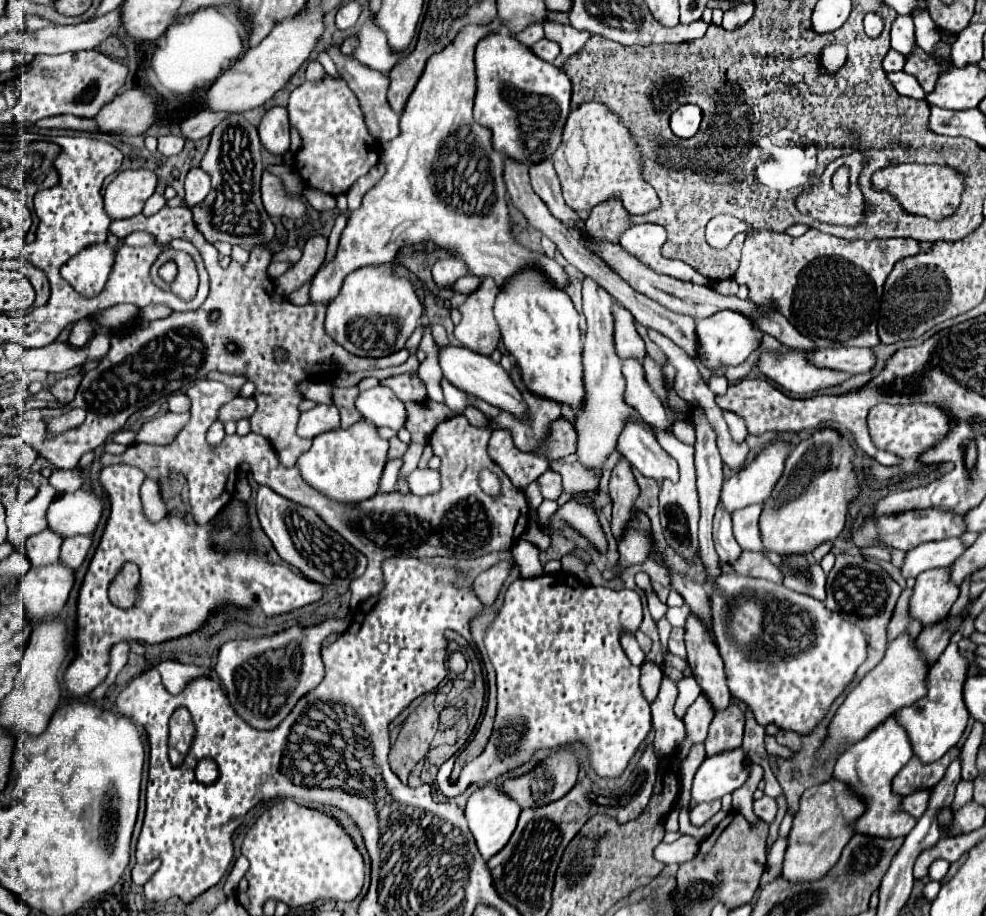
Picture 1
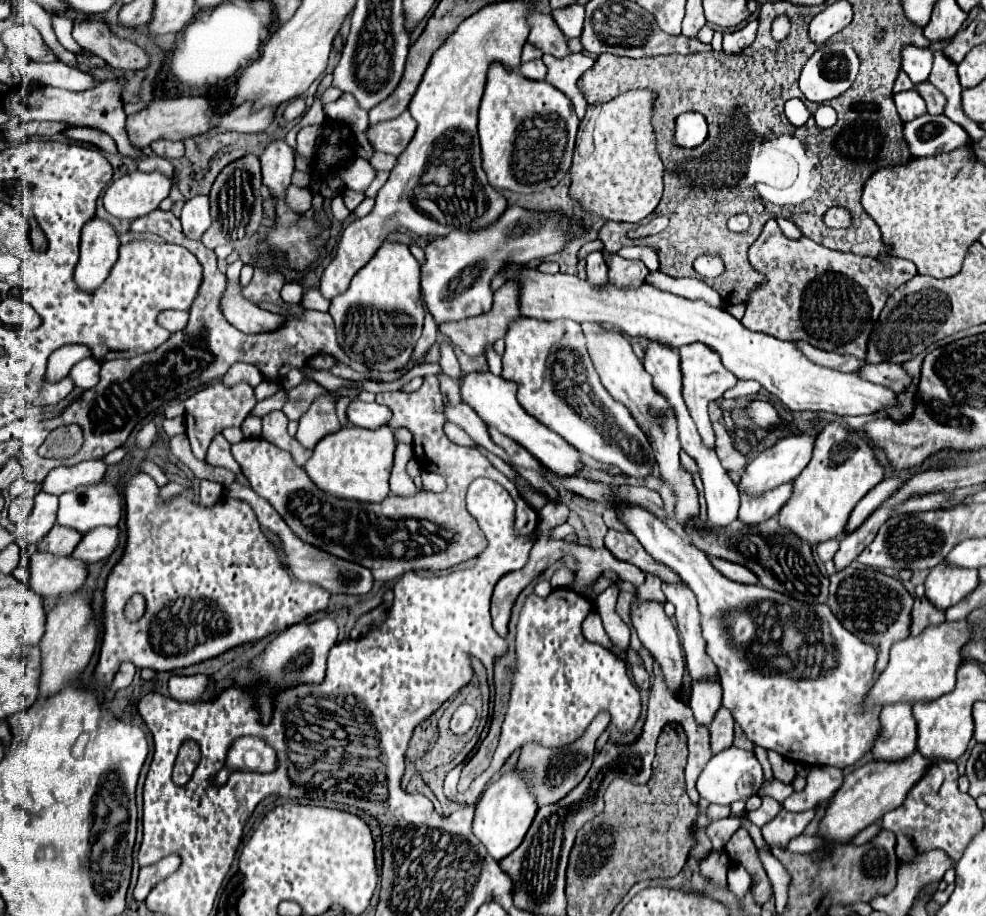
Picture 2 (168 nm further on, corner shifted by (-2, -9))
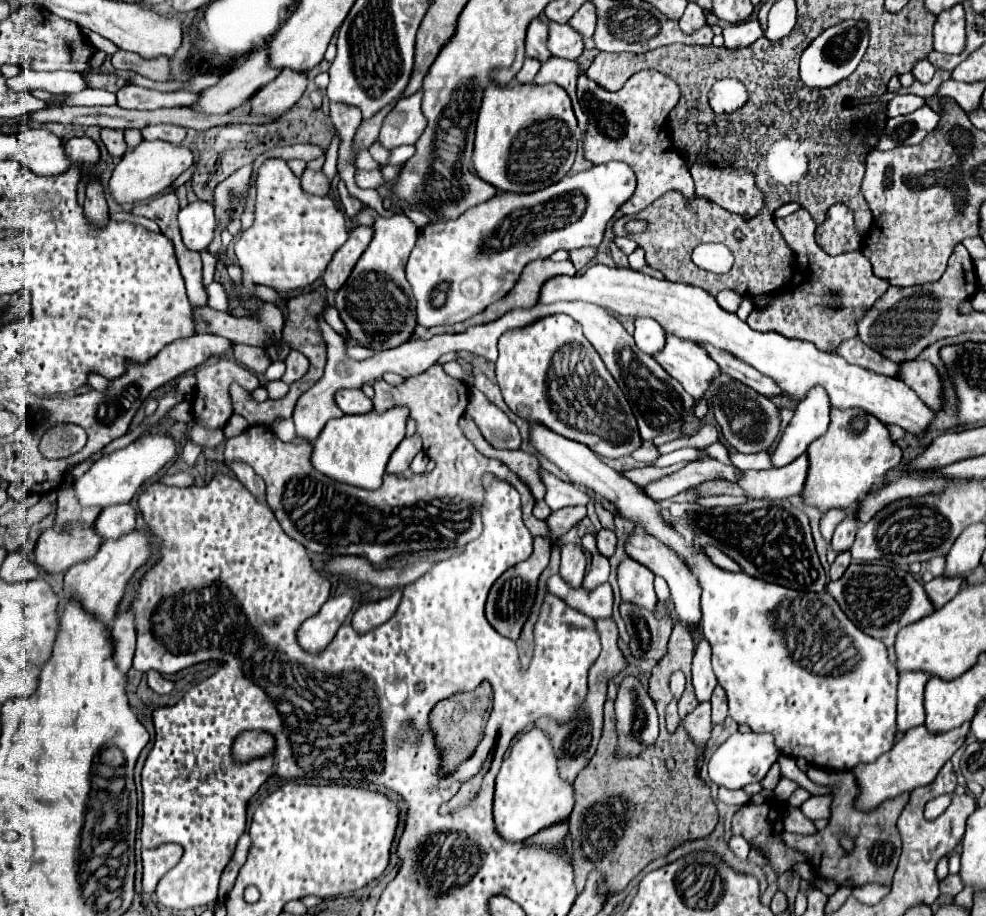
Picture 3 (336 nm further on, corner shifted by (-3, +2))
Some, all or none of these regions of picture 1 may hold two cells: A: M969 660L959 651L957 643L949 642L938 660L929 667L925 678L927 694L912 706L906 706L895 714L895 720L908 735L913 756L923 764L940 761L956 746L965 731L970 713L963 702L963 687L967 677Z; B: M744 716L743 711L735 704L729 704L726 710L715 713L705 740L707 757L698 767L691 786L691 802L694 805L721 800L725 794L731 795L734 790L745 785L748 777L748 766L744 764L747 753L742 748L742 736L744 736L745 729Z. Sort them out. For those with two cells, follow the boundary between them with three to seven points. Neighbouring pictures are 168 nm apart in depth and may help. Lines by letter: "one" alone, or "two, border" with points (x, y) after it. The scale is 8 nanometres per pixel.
A: one
B: two, border (741, 747), (724, 751), (707, 756)

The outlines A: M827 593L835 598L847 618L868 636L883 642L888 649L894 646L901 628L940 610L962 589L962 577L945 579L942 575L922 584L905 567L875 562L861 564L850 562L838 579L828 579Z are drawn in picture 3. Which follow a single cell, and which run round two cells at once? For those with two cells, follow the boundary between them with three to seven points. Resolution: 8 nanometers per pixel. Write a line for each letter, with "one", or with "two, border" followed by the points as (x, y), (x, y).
A: two, border (923, 584), (923, 591), (934, 609)

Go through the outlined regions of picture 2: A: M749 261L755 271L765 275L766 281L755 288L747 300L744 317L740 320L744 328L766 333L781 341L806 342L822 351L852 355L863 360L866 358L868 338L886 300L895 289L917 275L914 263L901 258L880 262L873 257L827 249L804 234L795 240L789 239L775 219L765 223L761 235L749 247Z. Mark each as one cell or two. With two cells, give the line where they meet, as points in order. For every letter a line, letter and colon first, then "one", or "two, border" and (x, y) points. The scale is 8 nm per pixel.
A: one

